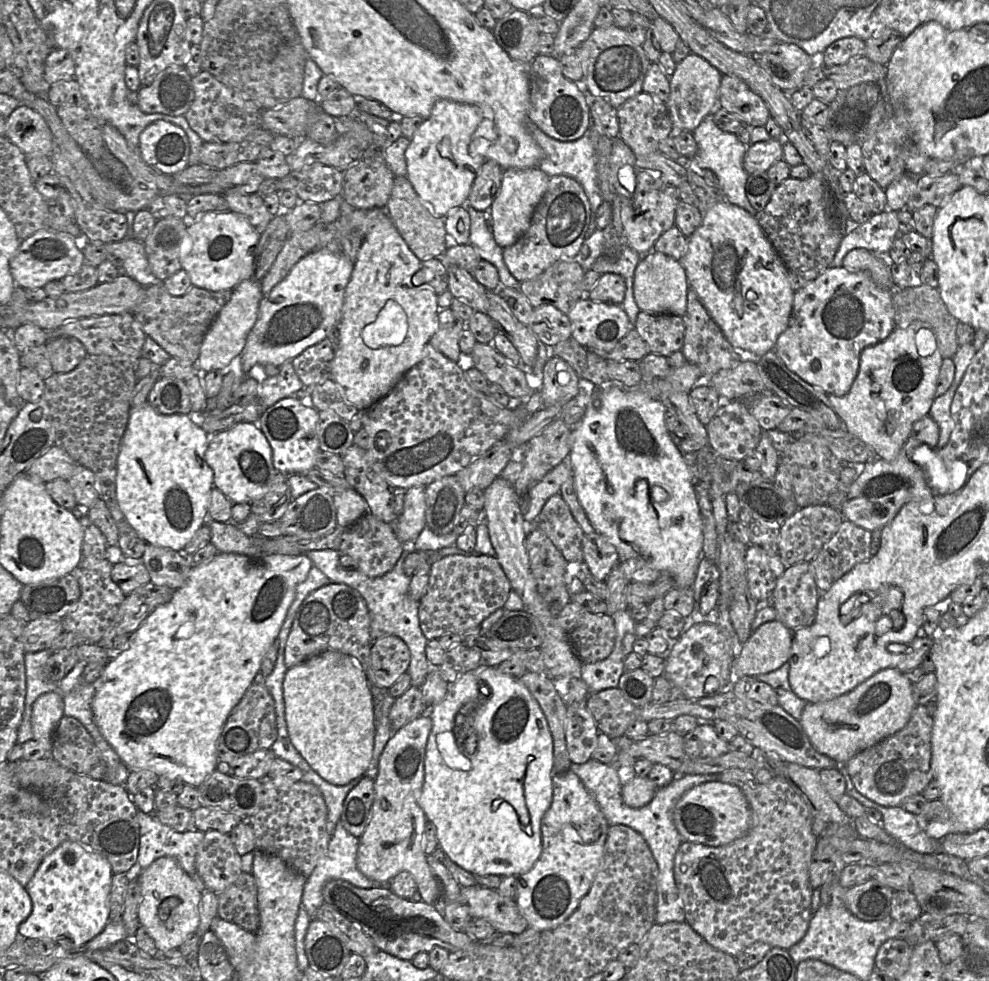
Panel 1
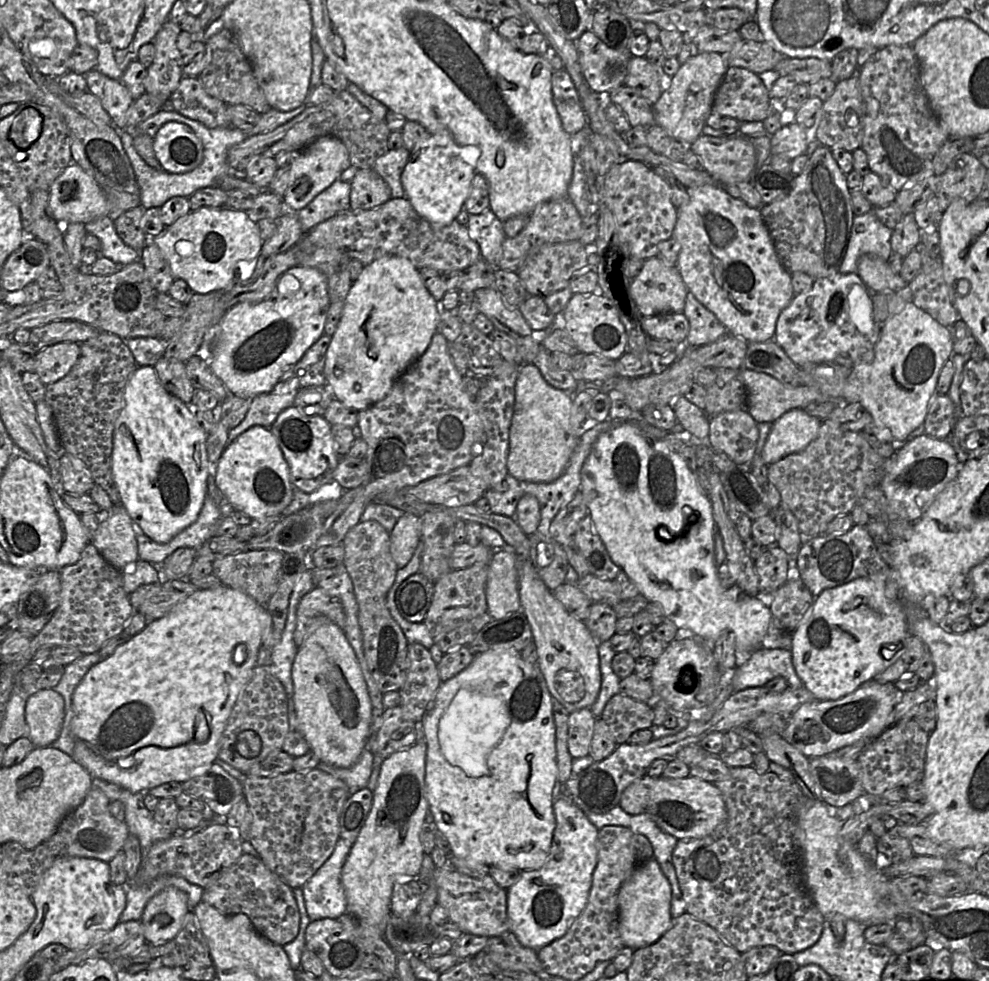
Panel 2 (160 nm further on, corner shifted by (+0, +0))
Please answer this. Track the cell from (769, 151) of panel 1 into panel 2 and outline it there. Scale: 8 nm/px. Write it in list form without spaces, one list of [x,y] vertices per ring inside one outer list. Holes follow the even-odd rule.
[[[797,122],[782,126],[770,137],[771,155],[784,155],[793,160],[805,154],[809,144],[807,130]]]

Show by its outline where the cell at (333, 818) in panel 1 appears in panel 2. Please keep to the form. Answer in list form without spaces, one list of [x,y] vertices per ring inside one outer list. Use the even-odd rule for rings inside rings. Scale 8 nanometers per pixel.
[[[365,748],[359,760],[350,768],[337,768],[323,762],[320,762],[316,768],[342,780],[347,785],[350,795],[353,795],[367,786],[372,767],[373,754]]]

